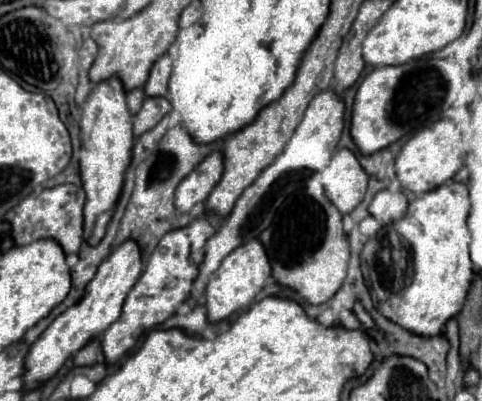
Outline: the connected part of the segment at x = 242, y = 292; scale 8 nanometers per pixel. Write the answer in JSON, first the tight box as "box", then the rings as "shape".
{"box":[206,241,270,323],"shape":[[[248,241],[244,245],[240,245],[238,249],[234,249],[218,267],[218,271],[210,277],[208,285],[206,285],[206,317],[210,323],[218,323],[226,317],[230,317],[232,313],[248,307],[252,303],[252,299],[258,295],[258,291],[264,287],[266,279],[270,277],[270,263],[268,257],[262,249],[260,241]]]}

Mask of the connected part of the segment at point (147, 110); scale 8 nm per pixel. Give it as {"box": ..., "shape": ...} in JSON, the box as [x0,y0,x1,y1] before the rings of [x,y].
{"box":[134,97,170,135],"shape":[[[146,97],[142,109],[134,115],[134,135],[150,131],[166,113],[170,111],[170,103],[164,97]]]}

